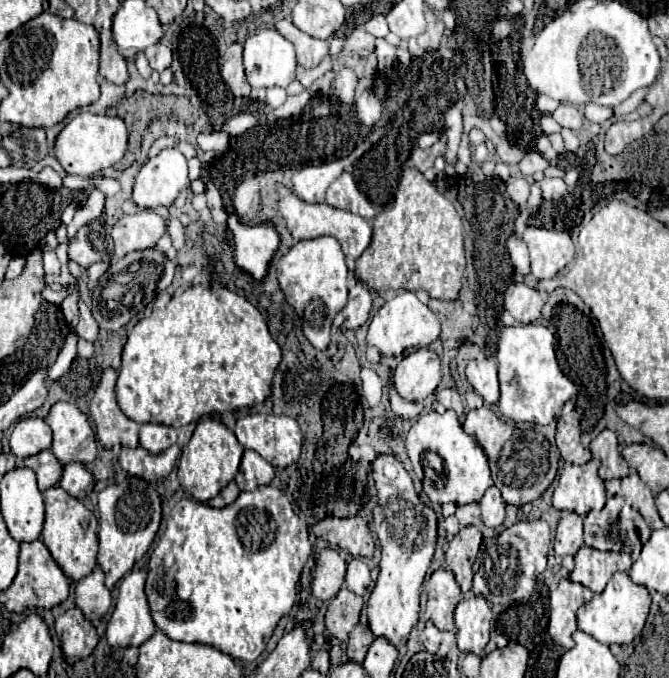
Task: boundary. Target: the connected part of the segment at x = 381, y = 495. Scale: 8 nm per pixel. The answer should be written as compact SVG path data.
M382 454L372 462L372 478L378 492L378 502L372 510L372 522L380 540L382 560L378 580L366 604L368 626L372 628L374 636L386 636L390 642L398 644L402 638L408 638L410 630L418 622L420 588L434 556L438 520L436 512L418 498L408 470L392 454Z

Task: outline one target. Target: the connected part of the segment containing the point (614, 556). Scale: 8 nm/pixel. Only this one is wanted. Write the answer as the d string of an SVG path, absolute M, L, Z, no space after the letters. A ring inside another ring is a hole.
M582 546L574 560L576 568L570 572L570 580L590 588L596 594L606 588L606 582L614 572L628 572L632 566L632 560L626 552L600 552L590 546Z

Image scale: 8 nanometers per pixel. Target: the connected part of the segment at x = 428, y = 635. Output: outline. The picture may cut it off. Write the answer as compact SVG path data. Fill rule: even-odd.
M426 622L426 628L424 628L424 632L420 634L420 640L422 640L422 644L426 646L426 650L434 654L434 652L438 650L438 646L440 646L442 632L440 632L432 622Z

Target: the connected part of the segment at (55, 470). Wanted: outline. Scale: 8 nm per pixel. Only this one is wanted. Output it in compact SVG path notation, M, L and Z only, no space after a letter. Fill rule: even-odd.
M42 450L30 458L24 458L20 462L22 466L30 466L38 474L38 488L44 492L50 486L56 486L62 478L62 464L52 454L52 450Z

